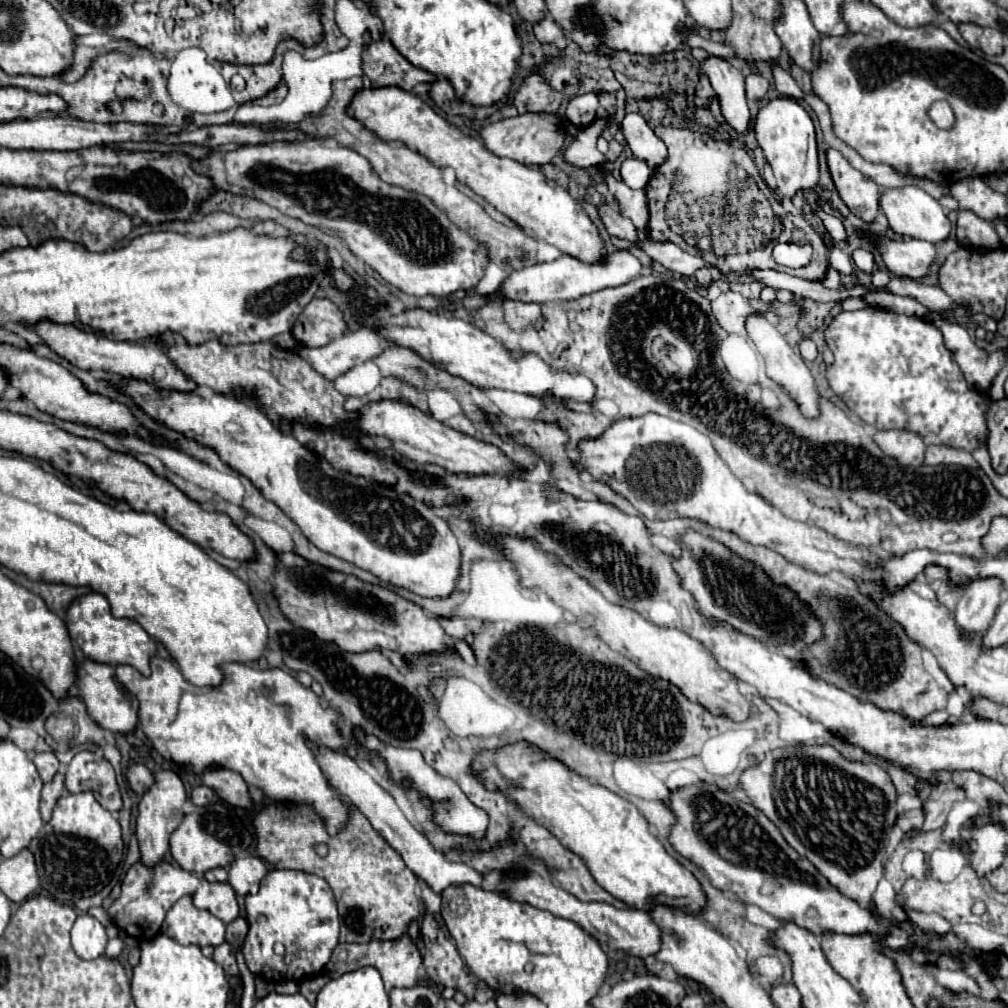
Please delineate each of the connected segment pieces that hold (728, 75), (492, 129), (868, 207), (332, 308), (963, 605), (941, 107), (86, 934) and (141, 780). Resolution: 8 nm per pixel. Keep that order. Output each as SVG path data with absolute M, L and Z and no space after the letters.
M709 55L701 59L701 69L709 77L717 99L721 103L721 113L725 121L739 133L745 133L751 125L751 115L745 95L745 77L729 61Z
M523 113L511 119L503 119L491 123L479 131L479 139L485 149L497 157L509 157L515 161L523 161L527 165L545 165L549 163L563 147L565 131L557 115L551 113Z
M827 147L827 165L833 183L853 215L871 225L879 213L879 189L861 171L853 169L851 163L837 151Z
M313 299L299 315L293 337L303 347L323 347L349 331L343 311L329 299Z
M977 577L969 583L955 609L955 621L963 635L985 631L993 623L1003 589L1003 581L995 577Z
M947 101L933 103L931 109L929 109L929 117L939 129L951 129L955 125L955 115L953 115L953 111L951 111Z
M79 915L71 929L71 943L81 959L97 959L107 947L105 927L91 915Z
M133 763L127 771L127 781L131 785L131 789L137 793L137 795L143 795L153 783L155 783L155 775L153 771L143 765L143 763Z

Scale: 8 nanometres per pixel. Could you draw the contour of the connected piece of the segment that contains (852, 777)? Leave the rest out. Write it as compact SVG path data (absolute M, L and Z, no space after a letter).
M791 745L769 751L759 765L743 771L739 785L753 805L781 829L785 841L801 857L807 857L831 885L839 887L843 895L855 899L857 903L863 903L863 907L873 905L871 895L883 877L881 861L897 819L897 793L885 769L875 763L847 761L829 745Z

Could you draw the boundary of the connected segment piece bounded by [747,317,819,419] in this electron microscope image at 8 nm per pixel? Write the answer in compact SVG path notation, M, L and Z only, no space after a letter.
M749 317L747 333L755 341L757 349L761 351L761 355L767 361L767 377L785 389L785 393L799 405L799 411L803 417L807 417L807 419L819 417L819 391L817 391L815 379L813 379L809 367L805 365L805 361L787 345L783 335L765 317Z

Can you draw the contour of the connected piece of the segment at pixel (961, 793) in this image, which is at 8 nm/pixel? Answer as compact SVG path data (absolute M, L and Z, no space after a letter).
M953 785L953 787L947 787L947 789L941 789L937 793L931 793L929 799L925 801L925 823L923 823L923 829L925 831L935 831L935 829L941 829L947 821L947 815L953 807L955 801L963 801L965 799L965 789L959 787L959 785Z

